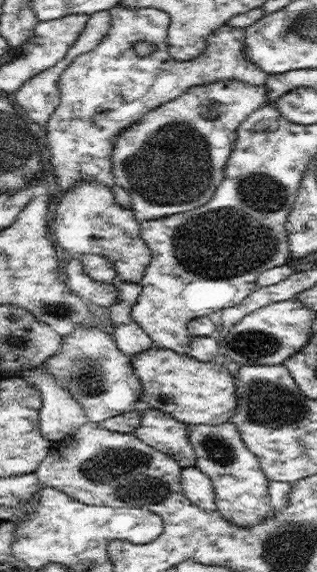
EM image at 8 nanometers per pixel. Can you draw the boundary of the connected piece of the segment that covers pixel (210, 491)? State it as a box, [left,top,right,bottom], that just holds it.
[181,467,215,511]

